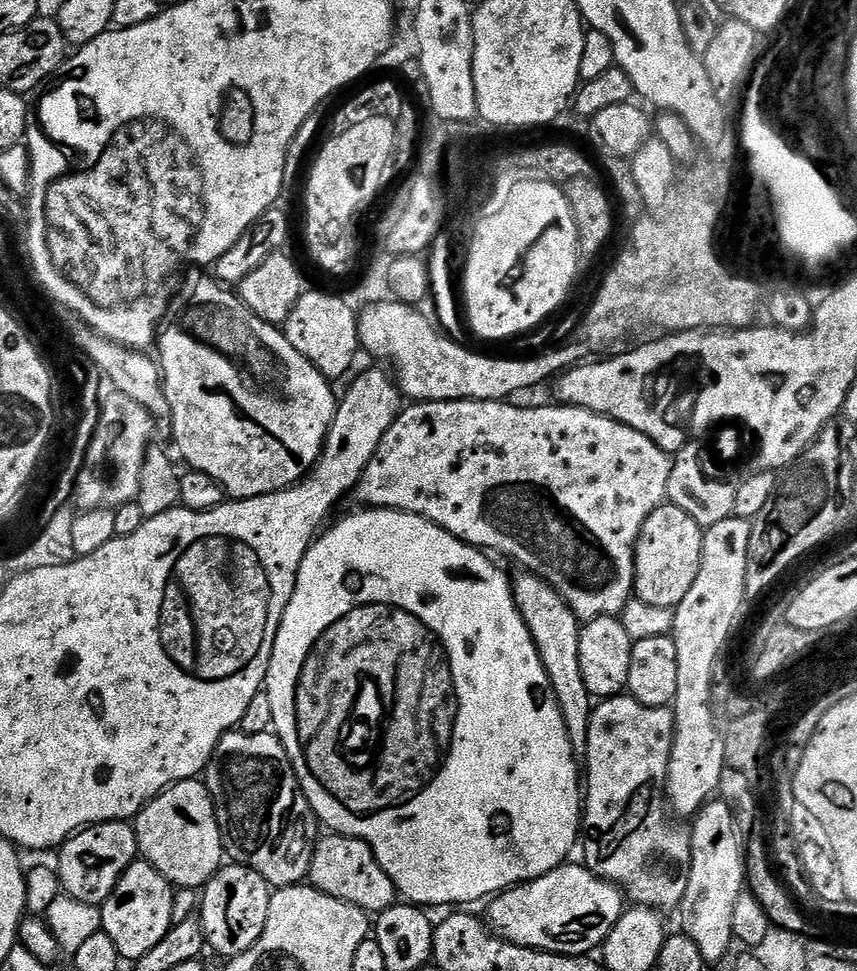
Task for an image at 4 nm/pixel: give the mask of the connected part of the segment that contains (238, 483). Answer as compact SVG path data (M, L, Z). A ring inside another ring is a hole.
M215 279L198 281L193 286L188 301L181 306L180 313L176 317L174 316L163 325L158 336L158 349L160 348L158 365L172 415L171 439L176 440L176 448L184 455L184 460L188 463L187 467L202 474L210 474L210 478L217 480L229 497L238 500L249 500L262 494L280 492L284 488L290 488L293 484L300 483L320 457L320 451L324 448L324 439L328 437L332 419L336 417L338 396L337 393L332 393L333 385L305 356L298 354L298 350L294 350L294 346L290 346L290 342L277 325L268 324L262 318L255 316L240 301L240 297L235 291L229 290Z

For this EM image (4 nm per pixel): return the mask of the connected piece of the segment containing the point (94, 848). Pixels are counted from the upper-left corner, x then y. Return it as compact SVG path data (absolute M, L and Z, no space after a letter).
M112 820L109 824L81 828L75 836L64 841L58 855L61 889L78 902L99 906L106 898L110 898L122 874L138 858L135 827L128 822Z

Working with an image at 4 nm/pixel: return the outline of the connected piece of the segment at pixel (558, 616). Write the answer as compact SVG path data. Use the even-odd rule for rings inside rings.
M521 571L519 575L520 577L512 580L512 593L554 686L558 706L566 722L566 734L570 734L570 742L574 746L587 745L594 697L590 690L586 690L586 682L582 682L582 666L578 662L581 621L576 619L574 610L570 610L570 606L558 594L558 590L554 590L554 586L547 584L541 576L533 576L526 571Z

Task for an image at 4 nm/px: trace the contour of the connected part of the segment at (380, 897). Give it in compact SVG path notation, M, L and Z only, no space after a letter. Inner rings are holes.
M324 834L317 839L316 849L310 862L307 883L330 898L338 898L347 904L353 904L369 914L379 914L397 903L396 884L382 870L376 856L366 842L353 836Z

